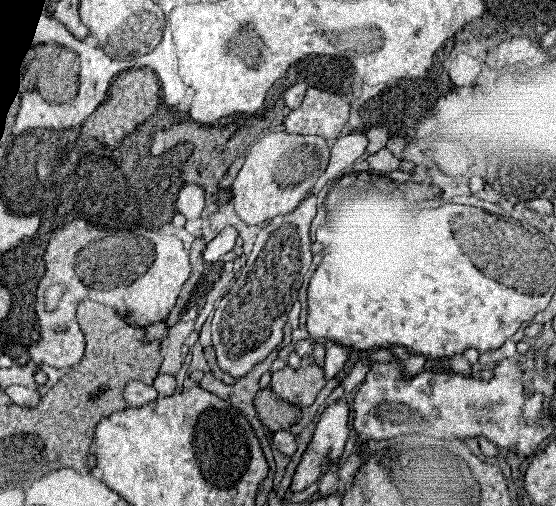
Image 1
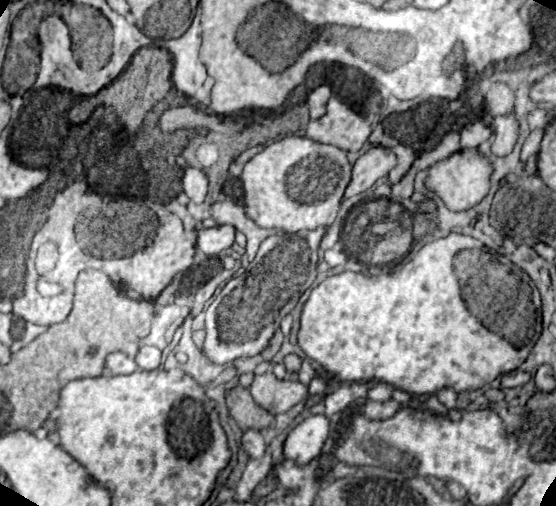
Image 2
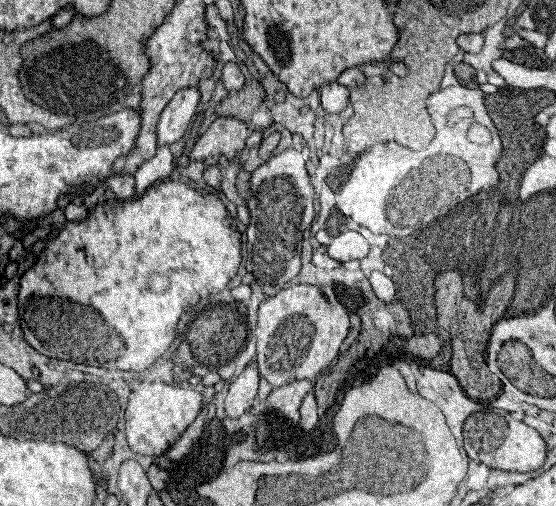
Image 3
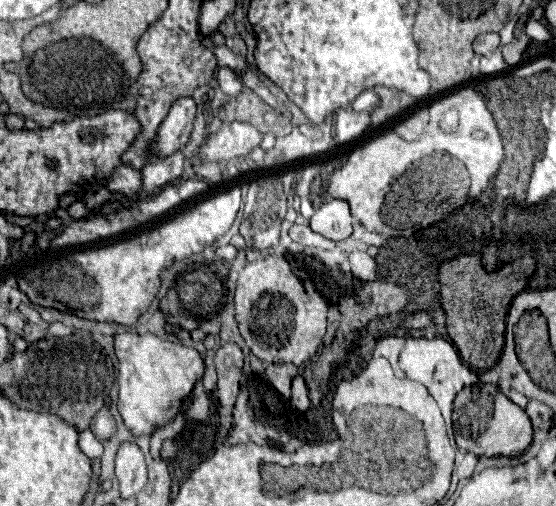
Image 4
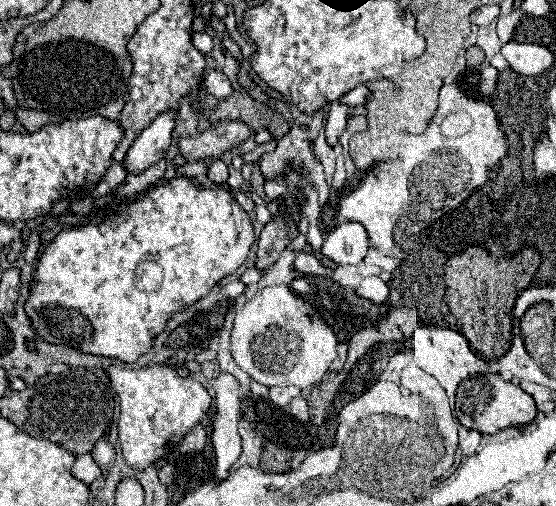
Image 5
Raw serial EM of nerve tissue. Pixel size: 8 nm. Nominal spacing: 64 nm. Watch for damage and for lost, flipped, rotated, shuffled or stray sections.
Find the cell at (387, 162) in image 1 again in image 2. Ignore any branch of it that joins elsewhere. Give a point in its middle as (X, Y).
(403, 189)

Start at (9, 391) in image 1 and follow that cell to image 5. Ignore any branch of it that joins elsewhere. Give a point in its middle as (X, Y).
(485, 15)

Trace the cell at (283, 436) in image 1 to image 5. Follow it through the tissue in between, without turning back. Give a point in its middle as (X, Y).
(219, 83)

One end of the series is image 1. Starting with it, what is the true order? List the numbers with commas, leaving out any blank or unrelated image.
1, 2, 3, 4, 5

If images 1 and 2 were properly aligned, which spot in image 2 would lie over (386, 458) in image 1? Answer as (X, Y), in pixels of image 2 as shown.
(347, 485)

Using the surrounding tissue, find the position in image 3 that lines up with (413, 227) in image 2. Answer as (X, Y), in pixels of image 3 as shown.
(185, 357)

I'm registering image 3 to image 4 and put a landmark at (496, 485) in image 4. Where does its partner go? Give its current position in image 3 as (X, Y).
(511, 493)

